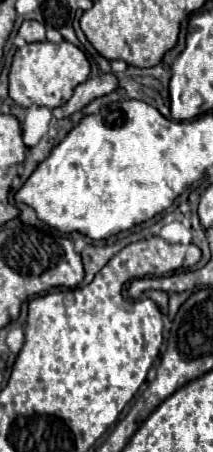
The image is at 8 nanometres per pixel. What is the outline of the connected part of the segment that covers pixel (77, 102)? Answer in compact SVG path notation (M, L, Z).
M101 74L101 76L95 76L95 78L89 78L85 80L83 84L79 84L73 92L73 96L63 104L63 106L57 106L53 108L53 116L55 118L67 118L71 116L73 112L85 108L93 98L99 98L99 96L105 96L109 92L113 92L117 88L117 78L113 74Z

